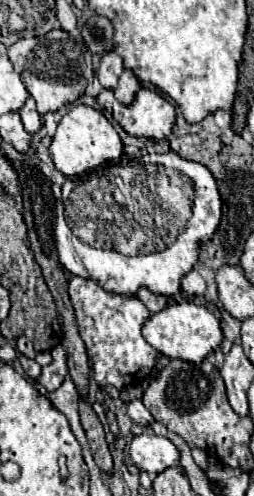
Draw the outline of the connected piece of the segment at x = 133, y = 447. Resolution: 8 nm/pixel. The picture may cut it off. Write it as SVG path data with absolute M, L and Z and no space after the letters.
M155 433L137 435L129 445L129 455L141 471L147 473L161 473L167 467L179 465L179 451L167 439Z

